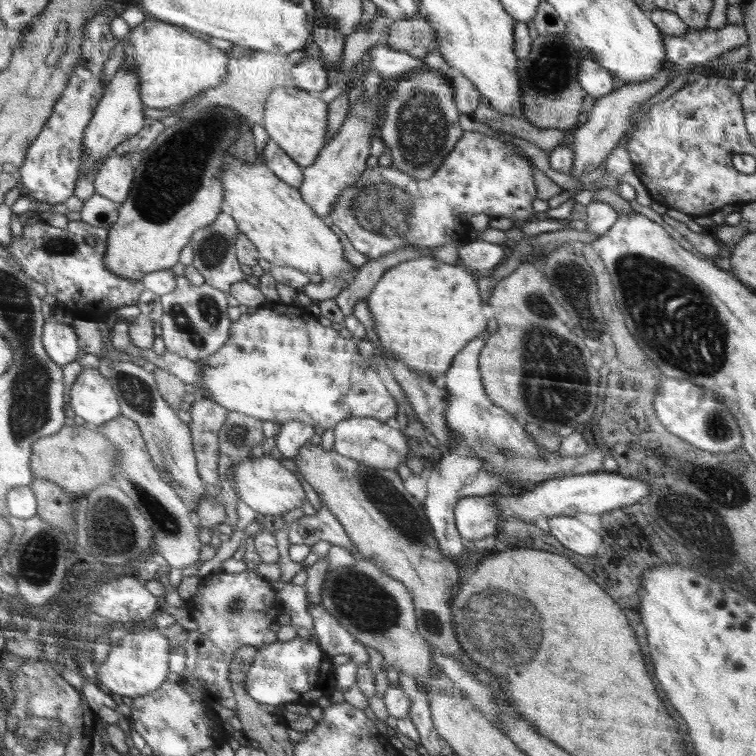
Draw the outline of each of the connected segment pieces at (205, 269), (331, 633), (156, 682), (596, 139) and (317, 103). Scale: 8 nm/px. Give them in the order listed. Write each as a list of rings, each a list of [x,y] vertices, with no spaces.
[[[223,211],[211,225],[199,228],[190,239],[194,257],[192,266],[204,277],[205,283],[214,285],[214,288],[228,293],[234,283],[246,280],[246,275],[240,269],[237,259],[236,242],[239,228],[231,214]]]
[[[320,603],[309,604],[308,614],[313,618],[313,632],[322,643],[322,652],[330,656],[347,654],[354,664],[368,664],[370,651],[356,640]]]
[[[159,629],[138,630],[126,633],[116,647],[112,647],[108,657],[96,665],[96,682],[104,690],[116,694],[116,698],[129,696],[132,699],[156,691],[168,678],[168,650],[170,644]]]
[[[666,59],[661,72],[653,76],[650,80],[618,85],[610,94],[600,99],[595,99],[594,107],[588,112],[586,123],[575,131],[574,141],[571,144],[574,153],[574,164],[572,170],[568,172],[570,176],[577,179],[584,171],[594,169],[603,160],[611,156],[614,148],[619,145],[622,135],[629,128],[630,116],[639,110],[639,105],[643,104],[669,84],[668,72],[671,71],[674,74],[680,72],[679,69],[676,69]]]
[[[290,84],[277,86],[266,99],[263,126],[270,141],[276,142],[301,167],[307,167],[316,162],[317,156],[326,145],[328,114],[329,106],[322,102],[322,98],[314,98],[305,90]]]

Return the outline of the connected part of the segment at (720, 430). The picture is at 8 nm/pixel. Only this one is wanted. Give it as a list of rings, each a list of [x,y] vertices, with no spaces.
[[[662,377],[658,384],[658,394],[654,394],[653,412],[658,413],[662,424],[678,438],[688,440],[696,448],[708,452],[732,452],[742,447],[740,425],[730,413],[729,406],[722,404],[712,391],[694,385],[693,381]]]

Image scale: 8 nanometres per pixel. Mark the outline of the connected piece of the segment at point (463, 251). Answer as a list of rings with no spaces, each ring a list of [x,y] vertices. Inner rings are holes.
[[[482,239],[470,241],[457,249],[460,267],[466,271],[490,270],[498,267],[503,256],[499,244],[486,242]]]

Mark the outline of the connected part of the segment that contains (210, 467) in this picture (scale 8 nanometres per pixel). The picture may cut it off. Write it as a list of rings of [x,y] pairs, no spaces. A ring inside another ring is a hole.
[[[199,397],[191,405],[192,422],[189,424],[189,430],[196,467],[204,483],[213,484],[216,490],[221,491],[217,465],[220,454],[218,433],[224,425],[229,411],[214,403],[214,400]]]

